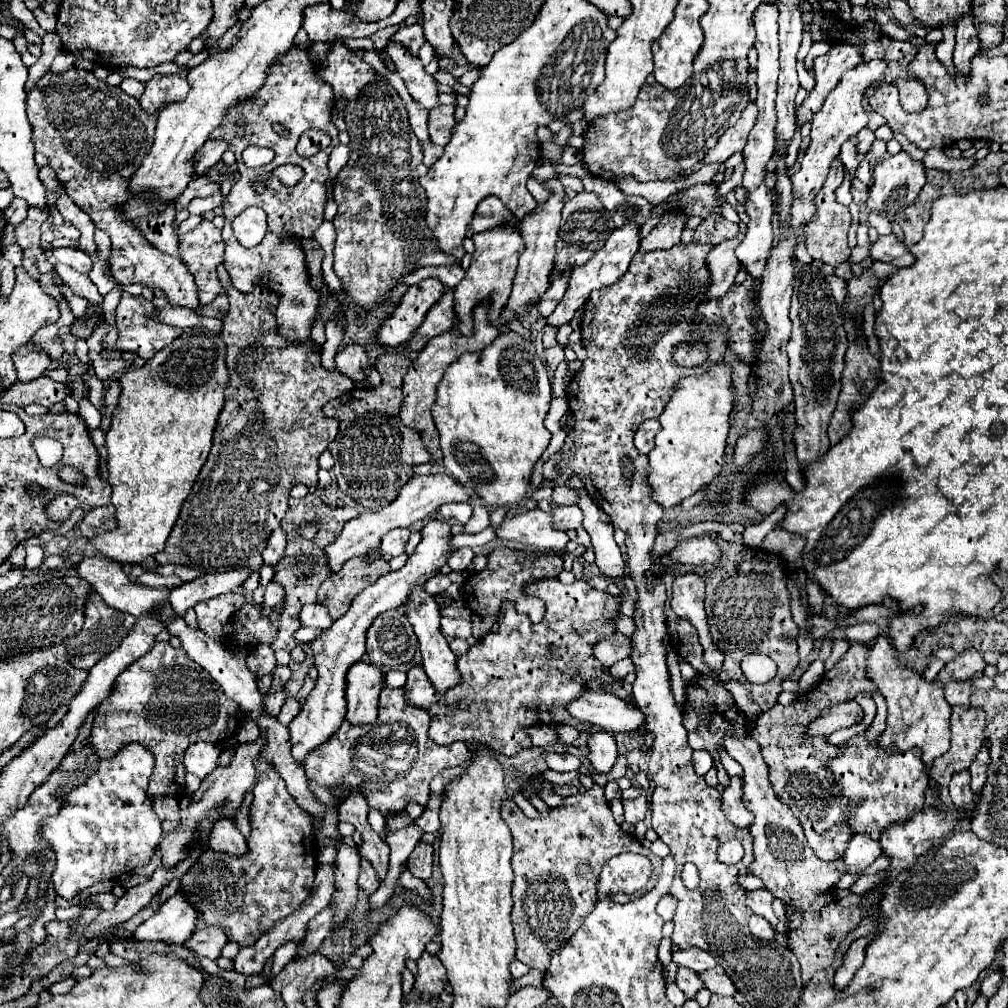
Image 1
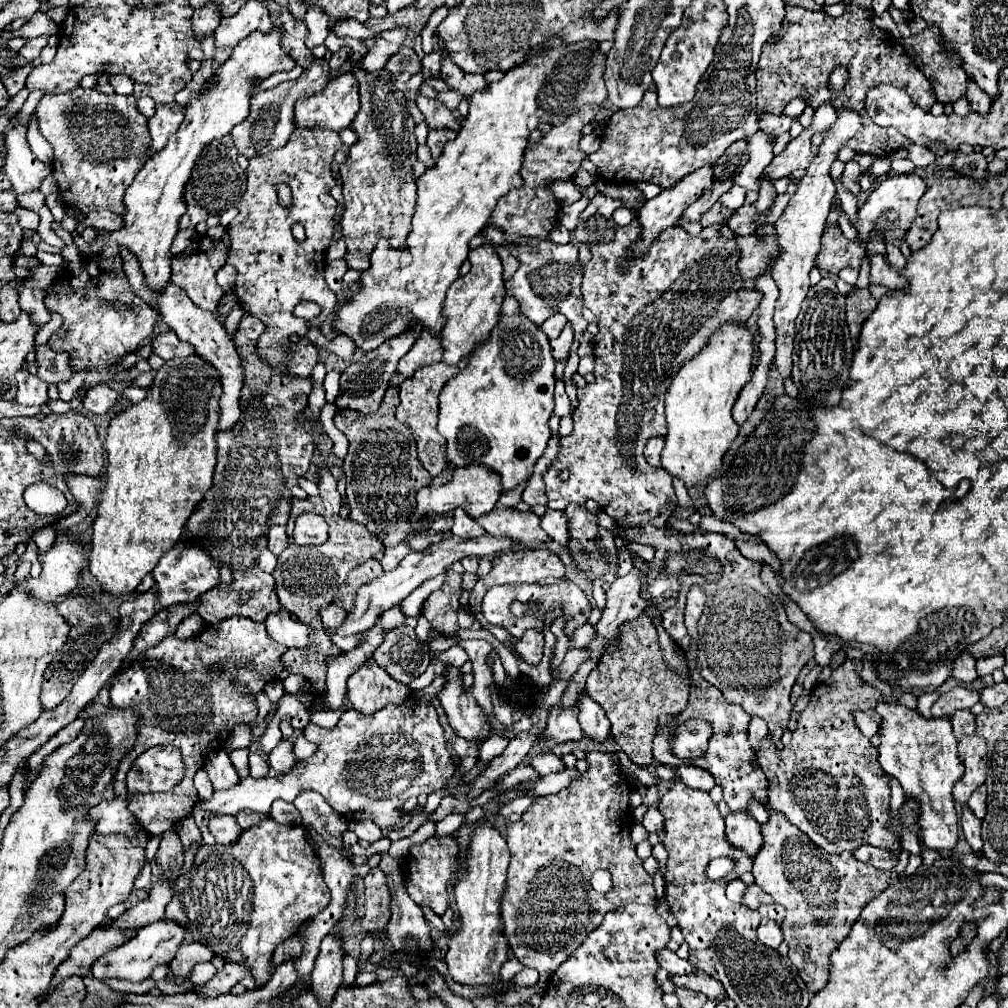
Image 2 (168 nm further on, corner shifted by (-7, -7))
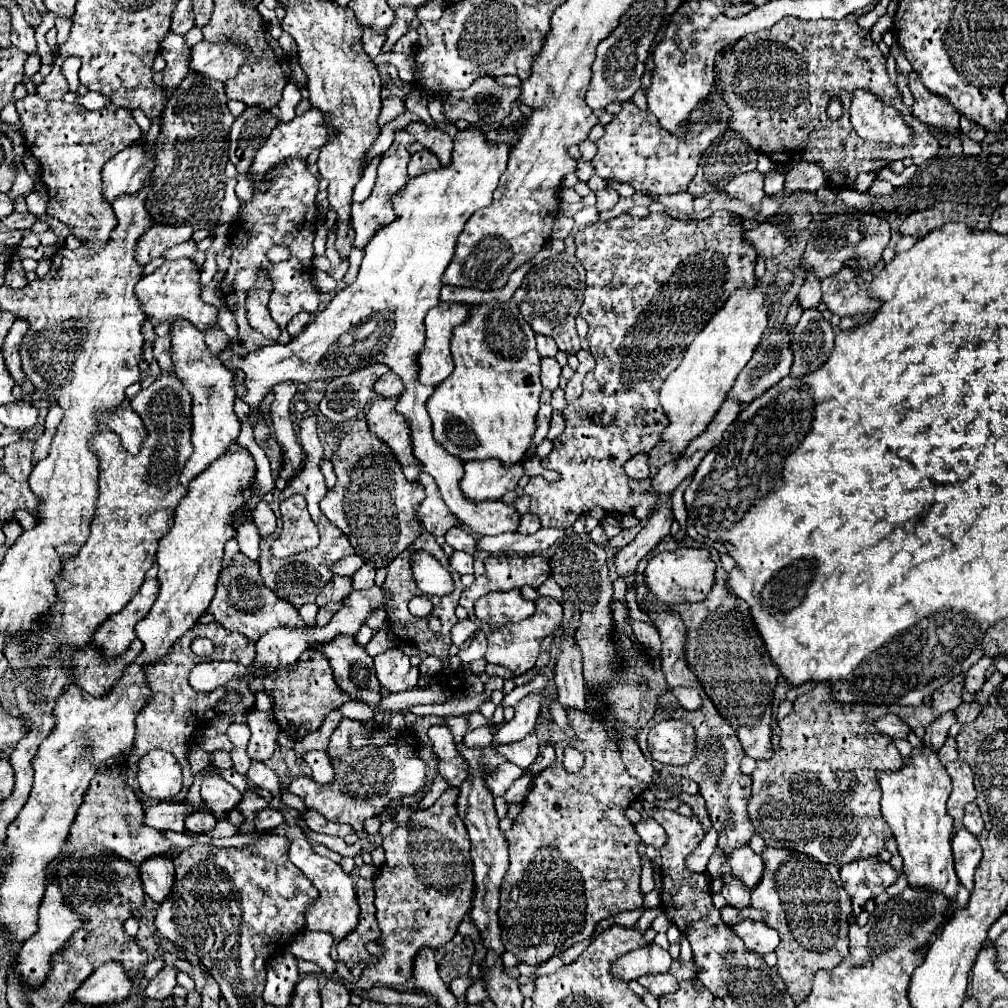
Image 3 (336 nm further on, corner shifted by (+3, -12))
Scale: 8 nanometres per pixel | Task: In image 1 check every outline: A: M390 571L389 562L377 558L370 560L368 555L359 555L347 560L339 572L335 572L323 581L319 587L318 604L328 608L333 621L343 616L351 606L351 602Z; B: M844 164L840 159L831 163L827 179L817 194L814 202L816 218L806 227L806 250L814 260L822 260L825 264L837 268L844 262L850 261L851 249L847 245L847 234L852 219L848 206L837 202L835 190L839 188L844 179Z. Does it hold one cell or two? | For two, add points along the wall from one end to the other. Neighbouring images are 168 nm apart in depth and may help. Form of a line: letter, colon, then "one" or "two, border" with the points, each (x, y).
A: one
B: one

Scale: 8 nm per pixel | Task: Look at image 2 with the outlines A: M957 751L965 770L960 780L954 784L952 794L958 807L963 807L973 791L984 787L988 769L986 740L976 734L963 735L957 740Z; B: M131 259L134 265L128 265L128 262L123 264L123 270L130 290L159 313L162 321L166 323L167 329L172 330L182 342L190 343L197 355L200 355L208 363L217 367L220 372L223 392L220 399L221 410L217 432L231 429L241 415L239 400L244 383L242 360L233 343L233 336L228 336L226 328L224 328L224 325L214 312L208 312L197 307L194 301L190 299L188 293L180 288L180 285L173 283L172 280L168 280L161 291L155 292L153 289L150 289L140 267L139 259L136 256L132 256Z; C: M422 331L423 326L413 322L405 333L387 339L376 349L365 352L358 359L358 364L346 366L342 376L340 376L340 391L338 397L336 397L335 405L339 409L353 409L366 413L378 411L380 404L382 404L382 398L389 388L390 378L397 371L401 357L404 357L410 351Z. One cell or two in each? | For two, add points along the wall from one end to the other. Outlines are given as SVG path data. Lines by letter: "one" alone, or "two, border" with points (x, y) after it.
A: one
B: one
C: one

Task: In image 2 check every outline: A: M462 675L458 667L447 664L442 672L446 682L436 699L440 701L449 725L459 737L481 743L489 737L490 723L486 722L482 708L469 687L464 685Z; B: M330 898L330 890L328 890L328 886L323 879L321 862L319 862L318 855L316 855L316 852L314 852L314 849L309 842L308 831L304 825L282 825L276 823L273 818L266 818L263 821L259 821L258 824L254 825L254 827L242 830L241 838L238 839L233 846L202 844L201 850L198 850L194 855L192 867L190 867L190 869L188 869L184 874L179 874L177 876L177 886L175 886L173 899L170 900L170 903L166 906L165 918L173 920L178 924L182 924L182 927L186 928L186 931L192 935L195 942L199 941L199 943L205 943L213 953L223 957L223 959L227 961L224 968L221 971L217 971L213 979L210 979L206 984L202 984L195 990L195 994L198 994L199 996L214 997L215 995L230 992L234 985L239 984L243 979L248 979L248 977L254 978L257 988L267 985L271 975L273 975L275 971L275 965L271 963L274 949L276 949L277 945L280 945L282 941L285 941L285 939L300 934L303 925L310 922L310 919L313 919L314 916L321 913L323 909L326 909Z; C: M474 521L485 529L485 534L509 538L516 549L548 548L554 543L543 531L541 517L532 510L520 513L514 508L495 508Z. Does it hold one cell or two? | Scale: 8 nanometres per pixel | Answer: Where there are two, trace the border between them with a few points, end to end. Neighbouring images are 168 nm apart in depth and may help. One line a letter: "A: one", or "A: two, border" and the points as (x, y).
A: one
B: two, border (227, 962), (229, 960), (244, 962), (249, 967), (253, 976)
C: one

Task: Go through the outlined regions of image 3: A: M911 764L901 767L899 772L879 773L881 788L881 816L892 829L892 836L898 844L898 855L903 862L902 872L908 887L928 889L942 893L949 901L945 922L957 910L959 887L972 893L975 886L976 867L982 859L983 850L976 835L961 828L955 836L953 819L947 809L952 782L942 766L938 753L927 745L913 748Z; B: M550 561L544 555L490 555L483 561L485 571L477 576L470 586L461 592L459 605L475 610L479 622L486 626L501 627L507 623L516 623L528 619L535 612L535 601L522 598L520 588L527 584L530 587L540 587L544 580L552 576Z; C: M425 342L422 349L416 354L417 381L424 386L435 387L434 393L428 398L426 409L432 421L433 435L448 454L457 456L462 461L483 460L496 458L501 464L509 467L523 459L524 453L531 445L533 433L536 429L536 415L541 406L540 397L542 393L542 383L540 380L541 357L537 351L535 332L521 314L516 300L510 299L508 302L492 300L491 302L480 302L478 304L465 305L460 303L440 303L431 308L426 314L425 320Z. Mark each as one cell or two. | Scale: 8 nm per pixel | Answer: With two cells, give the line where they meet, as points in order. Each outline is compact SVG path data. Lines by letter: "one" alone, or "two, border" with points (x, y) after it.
A: two, border (953, 836), (951, 840), (952, 859), (961, 886)
B: two, border (519, 589), (491, 591), (484, 594), (474, 603), (474, 609)
C: two, border (469, 305), (466, 319), (451, 331), (449, 338), (452, 371), (435, 387)

